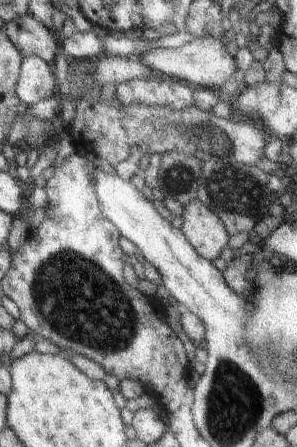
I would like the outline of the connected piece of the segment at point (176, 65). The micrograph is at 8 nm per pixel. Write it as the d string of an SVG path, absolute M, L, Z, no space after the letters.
M195 37L187 43L179 43L177 47L152 49L137 57L144 66L152 71L178 78L194 89L209 88L218 91L220 86L236 72L234 56L226 52L226 44L218 38Z

